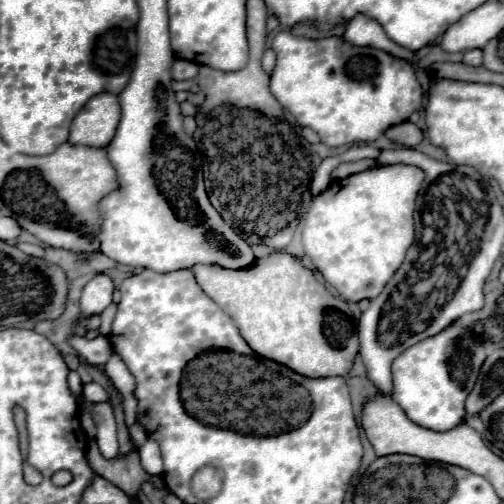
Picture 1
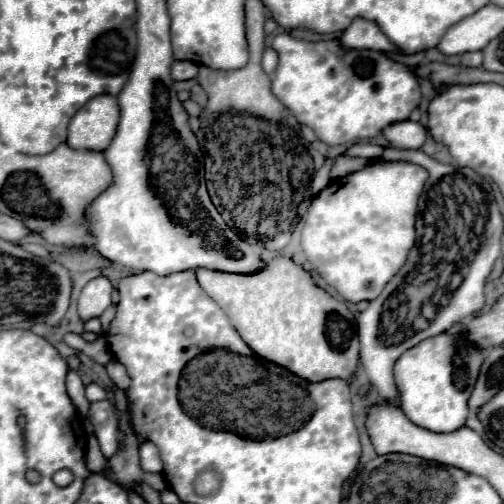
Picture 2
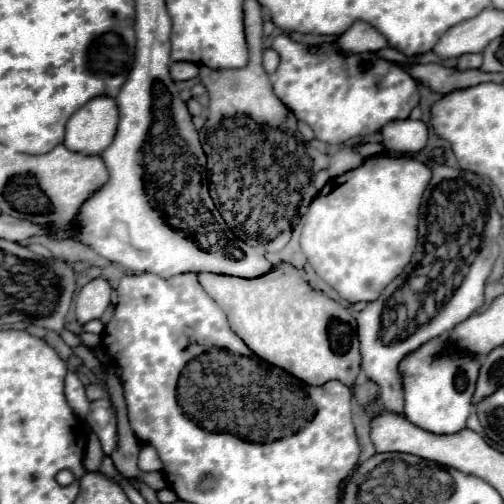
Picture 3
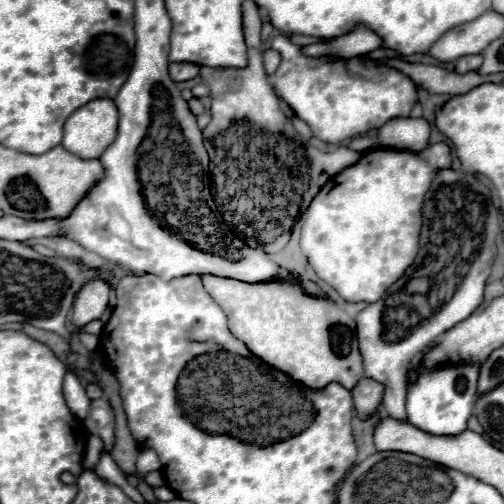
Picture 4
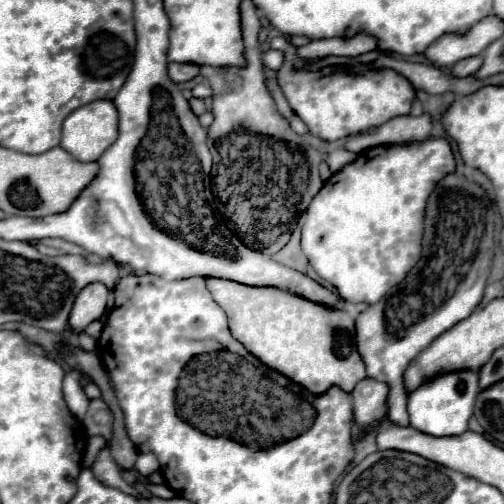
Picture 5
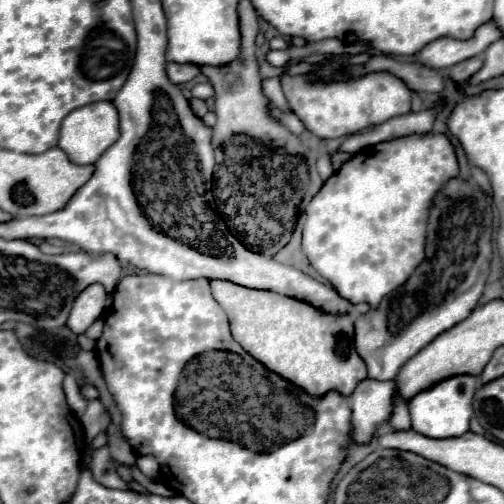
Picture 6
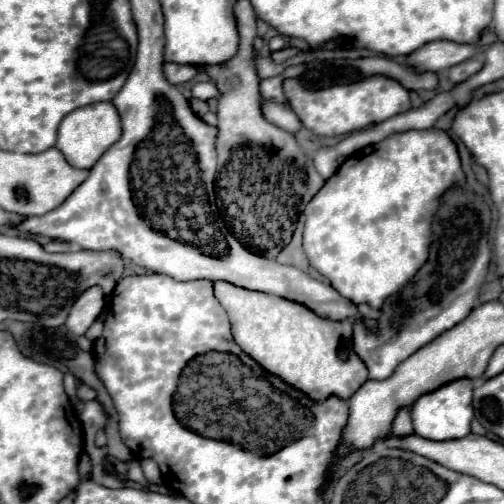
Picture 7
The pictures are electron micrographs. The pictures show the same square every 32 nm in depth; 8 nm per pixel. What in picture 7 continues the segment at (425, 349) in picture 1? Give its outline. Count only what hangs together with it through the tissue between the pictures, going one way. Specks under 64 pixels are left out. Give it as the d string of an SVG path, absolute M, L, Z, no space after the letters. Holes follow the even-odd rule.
M458 378L458 380L452 380L444 386L440 386L434 392L420 396L410 406L414 432L418 436L428 438L428 440L452 440L452 438L466 436L470 432L470 420L474 416L472 392L474 392L474 380L472 378Z

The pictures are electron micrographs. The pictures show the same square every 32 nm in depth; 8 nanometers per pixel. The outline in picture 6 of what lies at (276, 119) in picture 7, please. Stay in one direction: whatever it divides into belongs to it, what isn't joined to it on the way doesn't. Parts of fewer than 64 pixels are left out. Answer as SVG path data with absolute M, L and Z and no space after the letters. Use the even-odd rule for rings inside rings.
M272 108L272 116L276 116L282 124L286 124L286 126L288 126L288 130L292 130L294 134L302 134L302 132L306 130L306 126L302 124L302 120L300 120L294 112L284 114L284 112L280 112L278 108Z

